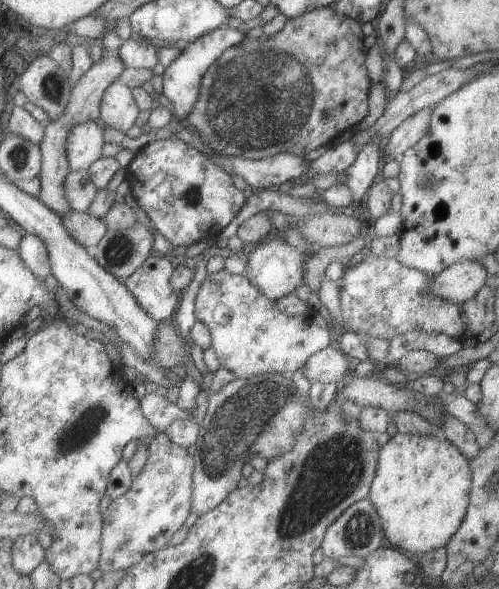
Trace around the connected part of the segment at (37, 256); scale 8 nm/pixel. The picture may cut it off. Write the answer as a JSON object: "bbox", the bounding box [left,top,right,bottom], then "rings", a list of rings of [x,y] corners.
{"bbox":[21,233,52,281],"rings":[[[26,233],[21,241],[21,258],[27,266],[43,281],[52,274],[52,264],[46,242],[37,235]]]}

